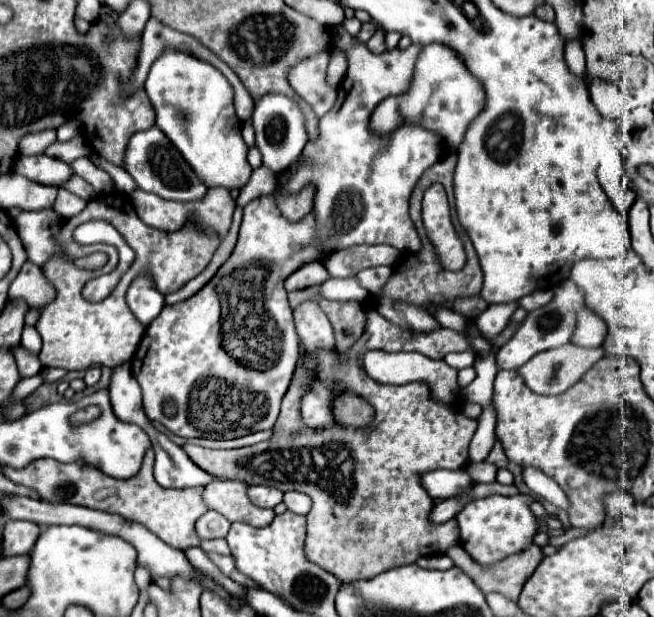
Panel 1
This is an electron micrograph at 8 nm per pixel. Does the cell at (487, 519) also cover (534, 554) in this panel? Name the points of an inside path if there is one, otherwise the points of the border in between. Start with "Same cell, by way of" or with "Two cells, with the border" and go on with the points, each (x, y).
Two cells, with the border (485, 567), (493, 566), (494, 562), (502, 561), (502, 558), (512, 557), (512, 554), (519, 554), (522, 550), (534, 544)

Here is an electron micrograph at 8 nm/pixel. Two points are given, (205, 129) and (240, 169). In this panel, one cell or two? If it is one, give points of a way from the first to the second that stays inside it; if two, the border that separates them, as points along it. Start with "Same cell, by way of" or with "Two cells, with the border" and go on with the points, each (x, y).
Same cell, by way of (220, 153)

